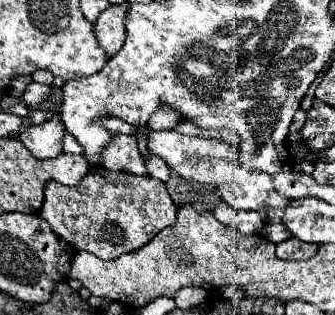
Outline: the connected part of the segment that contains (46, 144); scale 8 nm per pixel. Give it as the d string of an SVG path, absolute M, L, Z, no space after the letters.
M50 118L42 124L30 126L18 136L18 140L38 160L50 160L62 154L62 138L64 138L64 124L60 118Z

